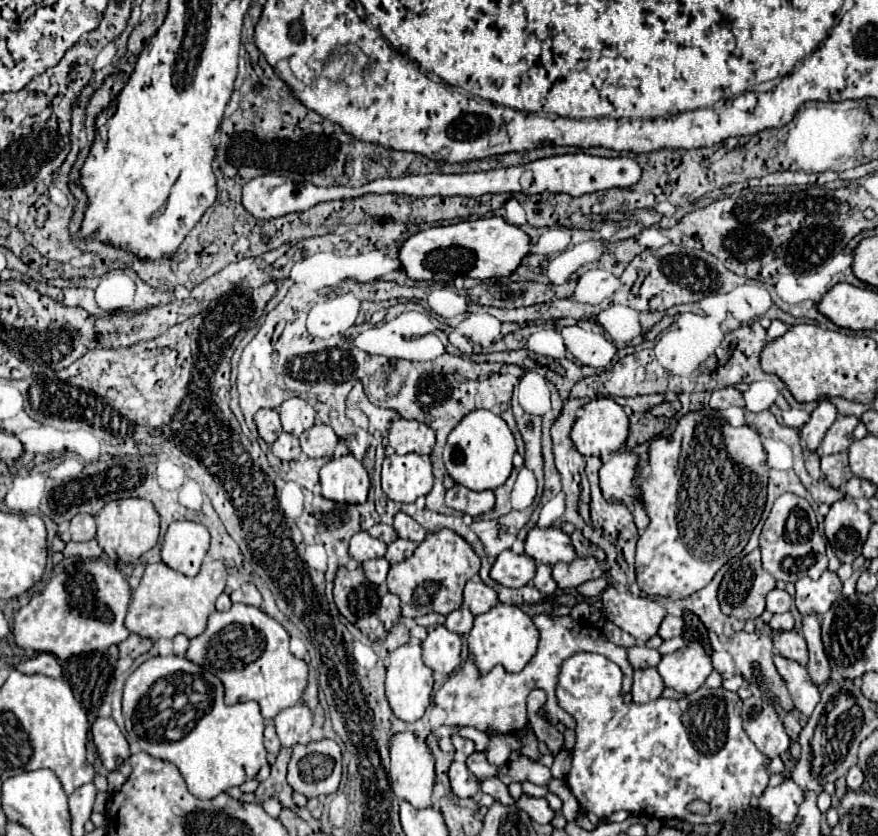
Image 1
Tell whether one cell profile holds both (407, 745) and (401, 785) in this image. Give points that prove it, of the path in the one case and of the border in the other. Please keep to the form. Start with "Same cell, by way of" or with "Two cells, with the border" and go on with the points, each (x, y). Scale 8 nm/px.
Same cell, by way of (400, 765)

